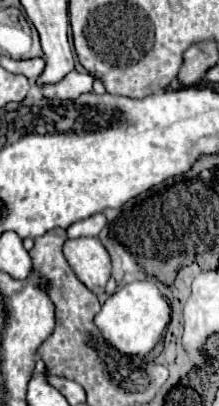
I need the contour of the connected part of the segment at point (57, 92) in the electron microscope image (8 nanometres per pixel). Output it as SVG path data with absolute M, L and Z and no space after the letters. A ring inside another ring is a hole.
M69 72L63 80L55 84L41 84L39 92L45 98L61 98L61 100L75 100L85 92L91 92L93 86L93 76L91 74L79 74L79 72Z

